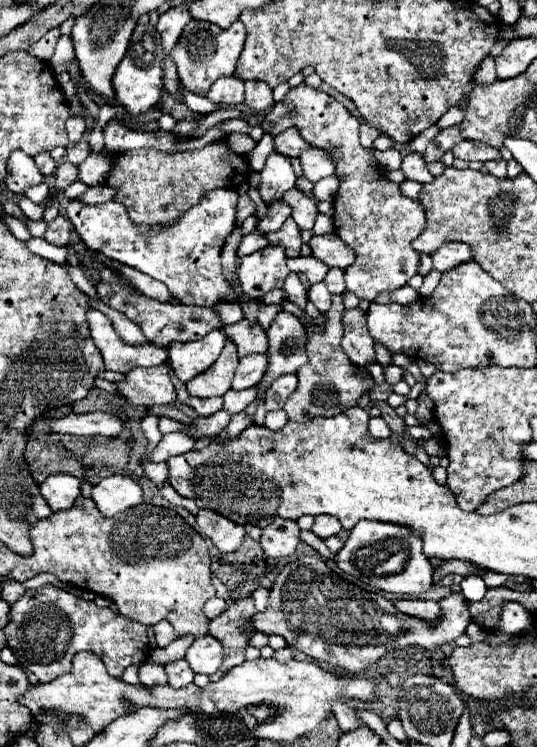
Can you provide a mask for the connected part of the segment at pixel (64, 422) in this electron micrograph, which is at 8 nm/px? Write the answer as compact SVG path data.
M109 412L91 414L67 414L63 418L49 418L49 428L55 434L77 434L77 436L117 436L121 420Z

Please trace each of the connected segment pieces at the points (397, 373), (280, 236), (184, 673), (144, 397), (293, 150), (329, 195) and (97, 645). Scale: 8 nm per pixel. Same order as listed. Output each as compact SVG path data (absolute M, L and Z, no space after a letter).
M394 364L384 367L383 373L386 381L393 385L404 378L404 370L400 366Z
M289 216L285 220L285 224L277 230L277 232L271 232L265 236L269 244L275 244L275 246L283 246L285 248L285 254L287 256L299 256L299 248L301 248L301 232L295 224L295 220Z
M175 660L175 662L165 664L165 672L169 676L171 688L183 688L193 682L193 670L189 668L187 660Z
M165 364L157 368L133 368L123 380L115 382L115 388L119 396L135 406L171 404L177 398L169 378L169 368Z
M289 128L283 134L275 136L275 150L281 152L283 156L299 156L299 150L307 148L309 144L301 138L301 134L297 132L297 128Z
M329 176L329 178L323 178L319 180L315 186L313 186L313 196L315 200L327 200L331 202L335 198L335 192L337 192L337 176Z
M51 584L27 590L11 606L9 618L9 624L3 628L7 646L17 656L17 664L31 670L39 682L49 682L69 672L73 656L83 650L97 654L105 662L107 672L117 678L129 664L143 662L149 654L147 628L143 624L117 616L111 608L97 608L93 600L83 600Z

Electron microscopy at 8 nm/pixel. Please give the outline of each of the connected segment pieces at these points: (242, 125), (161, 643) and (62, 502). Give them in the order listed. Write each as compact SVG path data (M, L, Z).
M228 119L220 123L221 127L225 130L226 133L243 133L249 134L249 126L247 122L243 122L242 119Z
M159 622L153 626L153 632L155 632L155 640L157 640L157 646L159 648L165 648L169 646L173 640L175 640L175 634L173 634L173 626L169 622Z
M53 474L39 488L53 512L69 510L81 496L81 480L71 474Z

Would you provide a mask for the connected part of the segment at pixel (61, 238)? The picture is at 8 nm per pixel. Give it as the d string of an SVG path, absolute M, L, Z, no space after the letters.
M57 216L53 222L49 222L43 238L55 246L65 246L69 242L69 222L63 216Z

